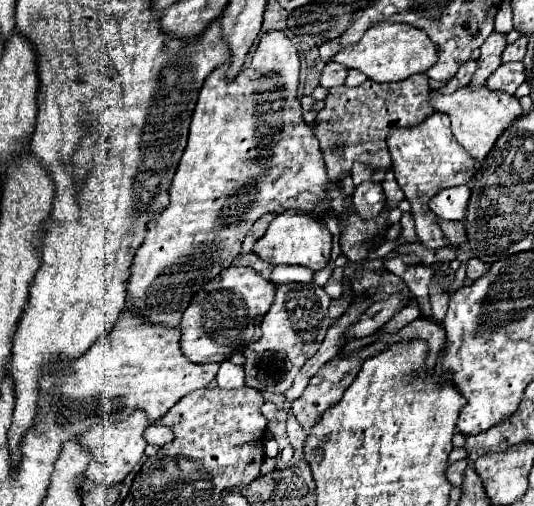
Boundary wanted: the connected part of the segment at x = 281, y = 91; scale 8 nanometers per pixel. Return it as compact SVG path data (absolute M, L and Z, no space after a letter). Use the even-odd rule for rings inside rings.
M273 30L263 34L257 50L247 60L243 70L231 78L231 82L227 82L223 74L227 74L227 62L207 76L199 92L199 100L191 118L189 142L169 186L169 206L147 222L147 236L135 254L131 278L127 280L127 304L133 304L143 318L155 324L179 326L193 294L223 268L231 266L233 258L237 258L241 252L243 238L263 214L303 210L317 214L319 218L327 214L335 216L339 220L341 252L347 256L347 260L361 262L373 250L373 240L387 232L387 210L393 210L405 198L393 172L388 170L381 182L386 196L385 210L377 218L363 220L357 216L351 196L345 194L337 182L327 178L319 140L305 124L303 108L297 98L299 56L293 42L283 32Z

